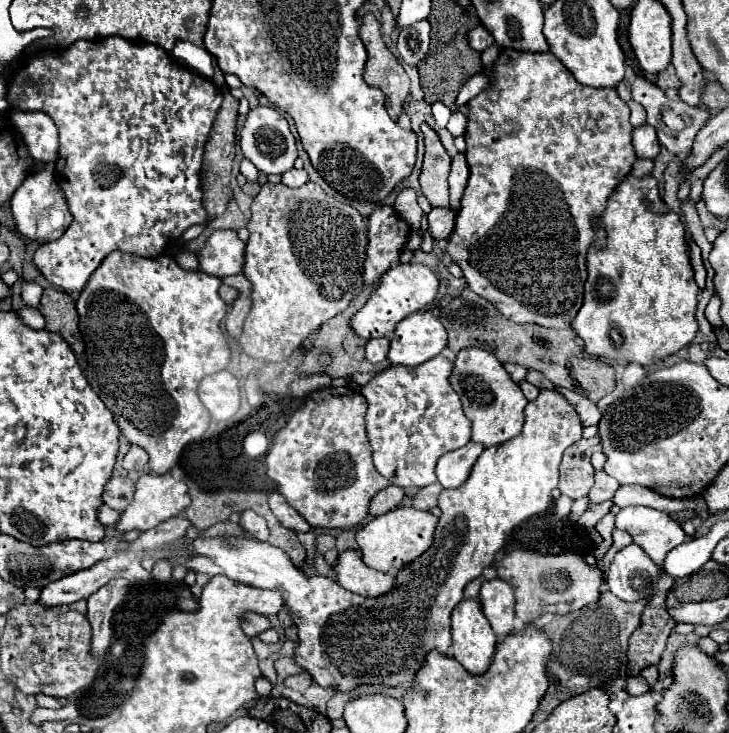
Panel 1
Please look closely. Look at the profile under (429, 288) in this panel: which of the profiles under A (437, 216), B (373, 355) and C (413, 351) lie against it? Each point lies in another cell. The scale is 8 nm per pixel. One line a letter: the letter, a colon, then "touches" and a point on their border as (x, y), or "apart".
A: apart
B: touches (379, 337)
C: touches (403, 319)

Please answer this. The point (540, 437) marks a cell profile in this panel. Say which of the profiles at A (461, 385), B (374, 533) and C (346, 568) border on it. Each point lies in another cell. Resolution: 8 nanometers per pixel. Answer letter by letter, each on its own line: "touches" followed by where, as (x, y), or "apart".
A: touches (517, 433)
B: touches (425, 551)
C: touches (363, 595)

